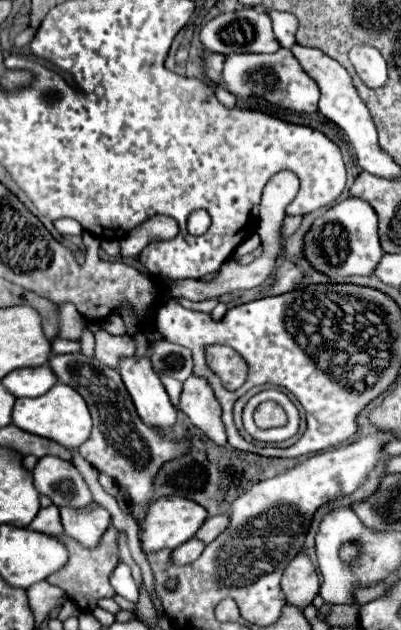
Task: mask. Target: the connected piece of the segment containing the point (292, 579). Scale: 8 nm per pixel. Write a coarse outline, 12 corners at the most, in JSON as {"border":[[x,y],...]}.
{"border":[[305,554],[289,562],[281,588],[301,612],[319,594],[315,566]]}

